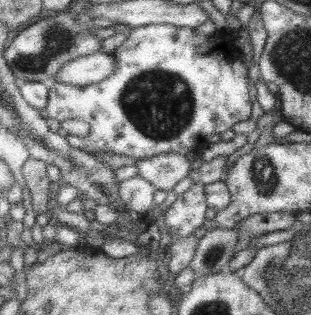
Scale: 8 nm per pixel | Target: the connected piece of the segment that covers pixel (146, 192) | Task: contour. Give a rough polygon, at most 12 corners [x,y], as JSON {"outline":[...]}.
{"outline":[[139,176],[117,184],[124,207],[143,217],[153,186]]}

